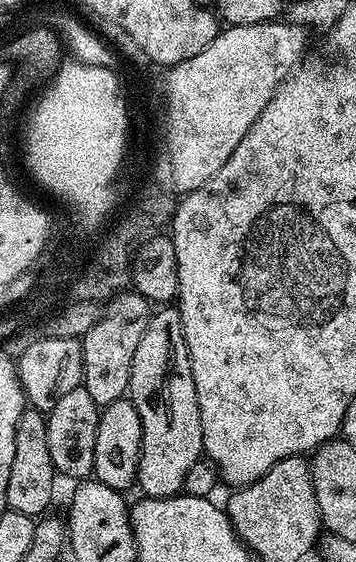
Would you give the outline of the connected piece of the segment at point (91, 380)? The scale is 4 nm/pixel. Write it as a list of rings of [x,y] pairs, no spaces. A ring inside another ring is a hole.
[[[122,291],[104,306],[99,323],[87,331],[81,341],[81,354],[85,364],[83,387],[98,407],[122,400],[128,394],[135,347],[143,339],[151,316],[151,302],[136,291]],[[150,308],[150,309],[149,309]]]

